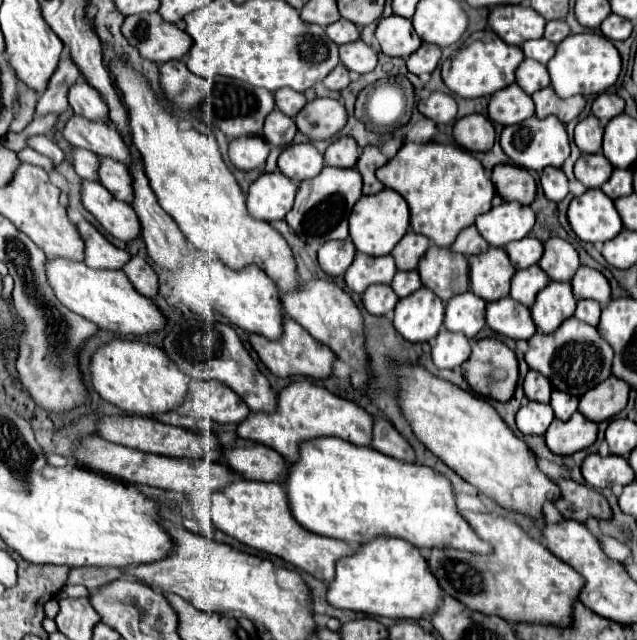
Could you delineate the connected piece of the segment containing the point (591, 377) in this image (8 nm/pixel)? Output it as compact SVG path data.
M574 316L564 320L564 324L560 324L560 328L552 334L536 332L532 338L528 338L528 352L524 358L528 366L544 374L556 390L568 392L572 396L582 396L612 374L610 344L598 334L594 326L588 326Z

